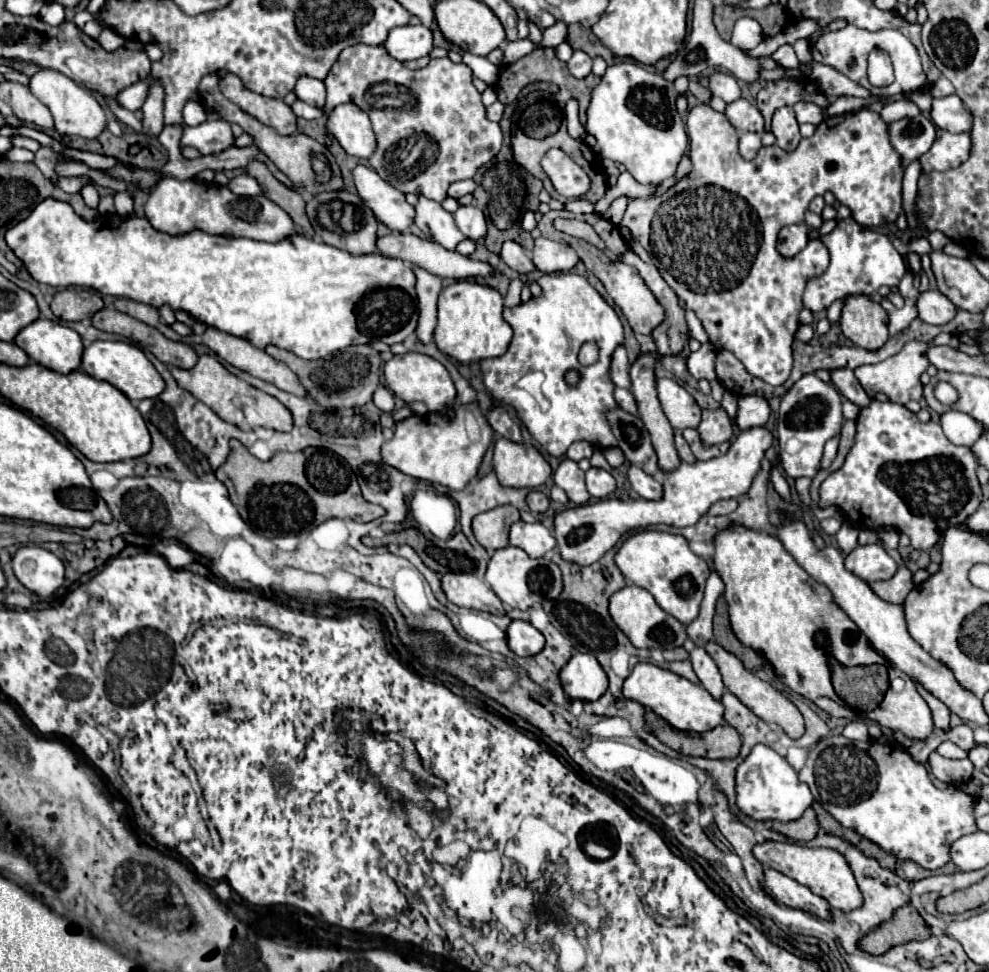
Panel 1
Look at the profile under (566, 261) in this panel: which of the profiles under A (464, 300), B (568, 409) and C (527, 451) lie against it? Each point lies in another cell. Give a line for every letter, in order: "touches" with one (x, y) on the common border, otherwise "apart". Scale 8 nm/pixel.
A: apart
B: touches (557, 272)
C: apart

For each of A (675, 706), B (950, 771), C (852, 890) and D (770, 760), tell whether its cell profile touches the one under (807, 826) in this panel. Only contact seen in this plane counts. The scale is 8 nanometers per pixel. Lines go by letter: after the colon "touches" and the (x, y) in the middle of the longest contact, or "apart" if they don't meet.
A: apart
B: apart
C: touches (795, 841)
D: touches (791, 820)

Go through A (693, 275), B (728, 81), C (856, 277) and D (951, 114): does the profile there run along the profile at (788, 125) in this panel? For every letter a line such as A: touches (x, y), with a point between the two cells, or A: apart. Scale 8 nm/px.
A: touches (788, 150)
B: apart
C: apart
D: apart

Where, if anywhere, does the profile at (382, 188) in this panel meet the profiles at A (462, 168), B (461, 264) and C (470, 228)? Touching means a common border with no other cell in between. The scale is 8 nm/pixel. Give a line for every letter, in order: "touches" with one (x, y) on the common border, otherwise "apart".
A: touches (384, 179)
B: touches (401, 231)
C: apart

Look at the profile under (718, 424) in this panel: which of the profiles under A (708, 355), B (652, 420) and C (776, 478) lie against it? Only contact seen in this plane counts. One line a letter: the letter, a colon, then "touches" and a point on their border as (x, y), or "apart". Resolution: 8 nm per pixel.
A: apart
B: apart
C: apart

